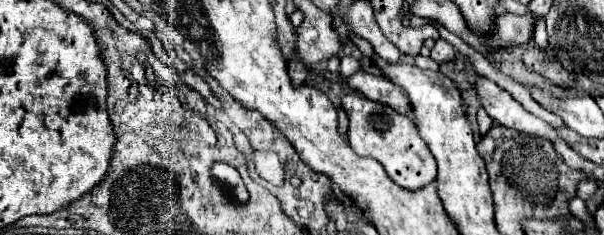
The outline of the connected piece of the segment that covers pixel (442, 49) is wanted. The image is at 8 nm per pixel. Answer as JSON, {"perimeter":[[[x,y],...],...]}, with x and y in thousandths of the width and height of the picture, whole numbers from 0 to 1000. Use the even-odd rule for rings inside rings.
{"perimeter":[[[727,162],[727,170],[720,179],[717,213],[714,213],[714,247],[717,247],[720,264],[743,264],[743,255],[750,255],[750,238],[753,238],[753,204],[750,204],[740,170]]]}

